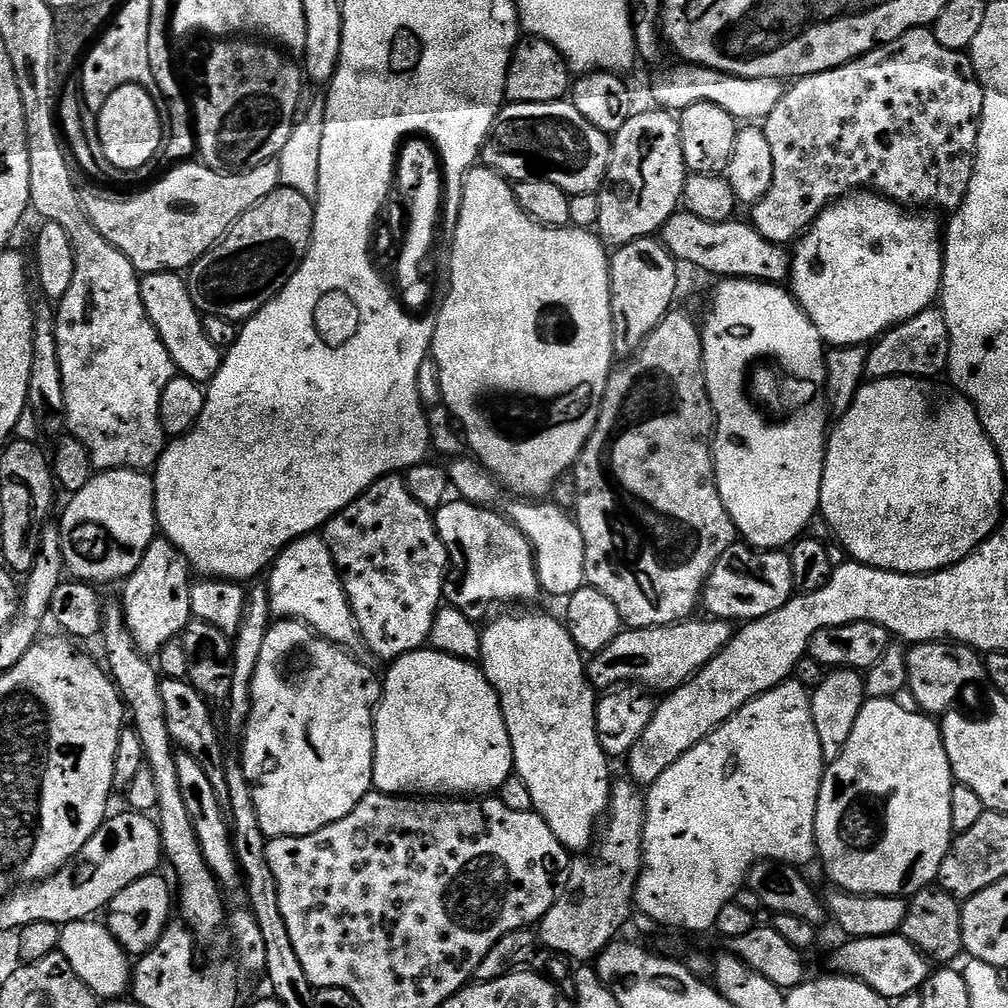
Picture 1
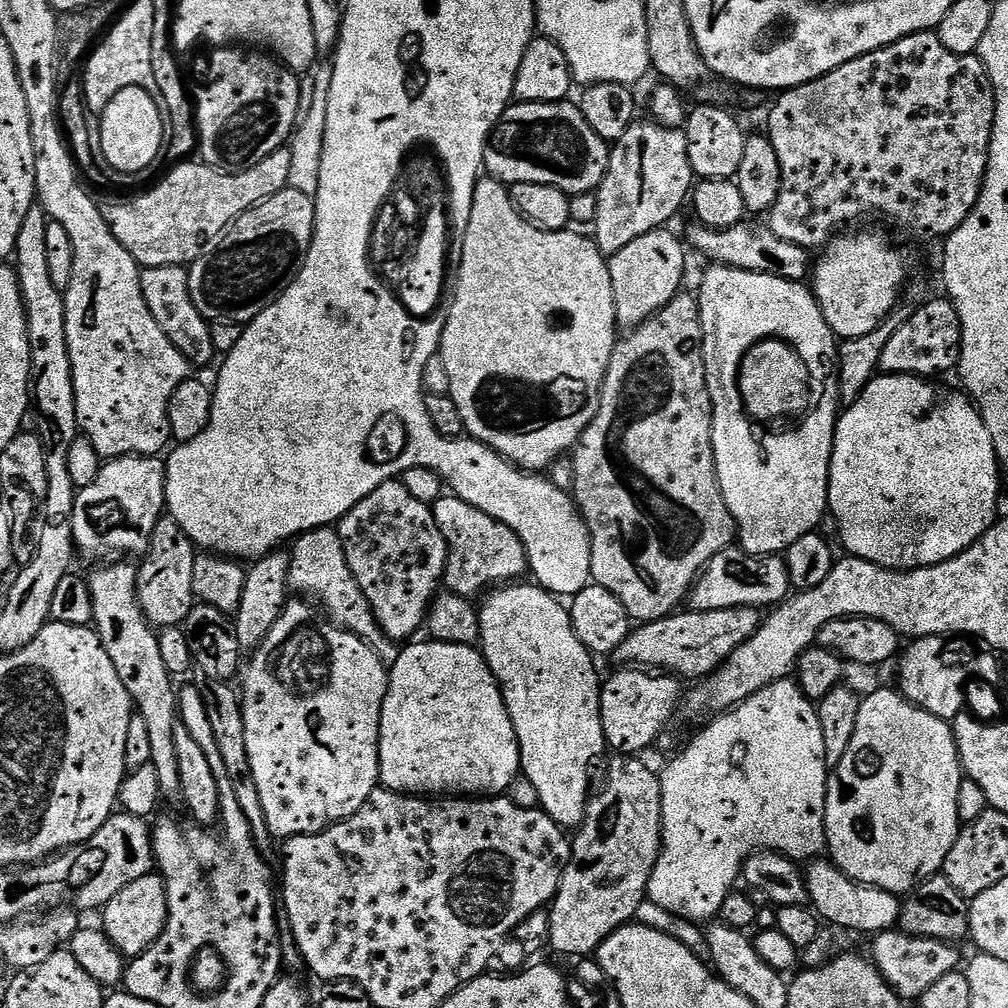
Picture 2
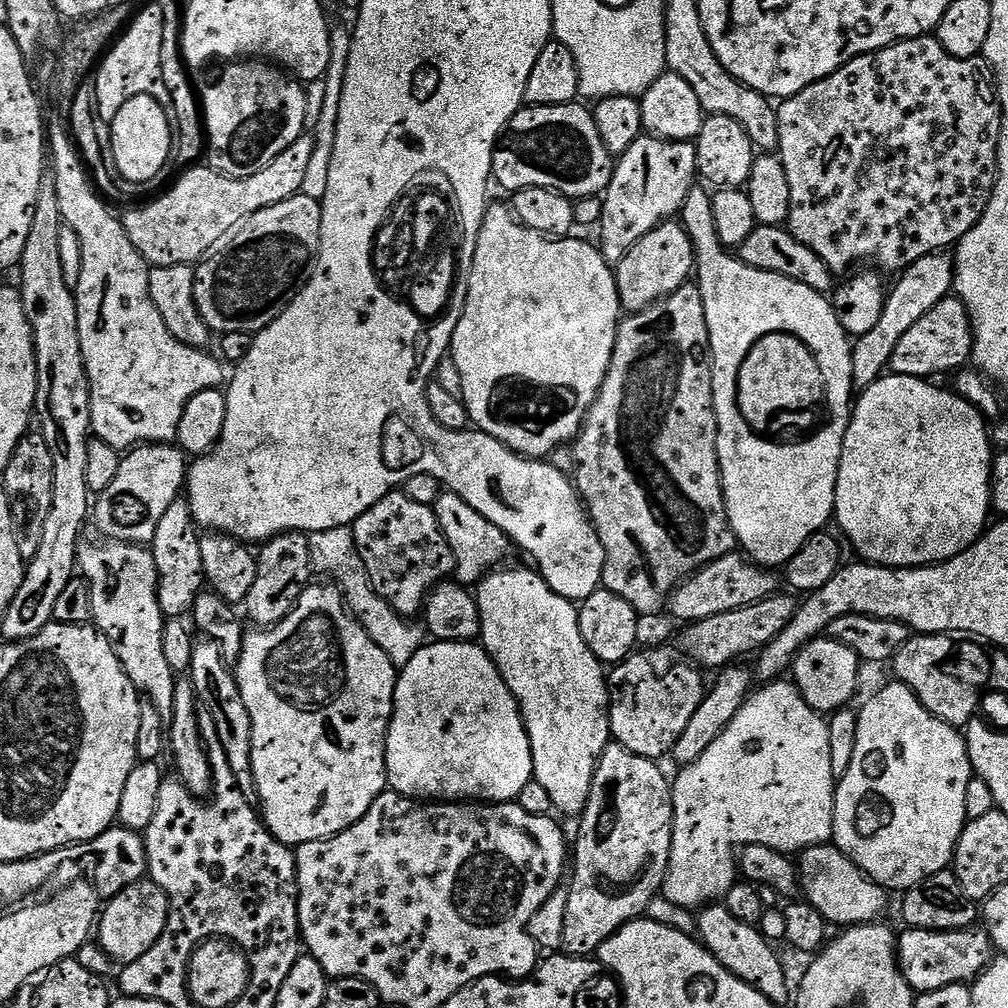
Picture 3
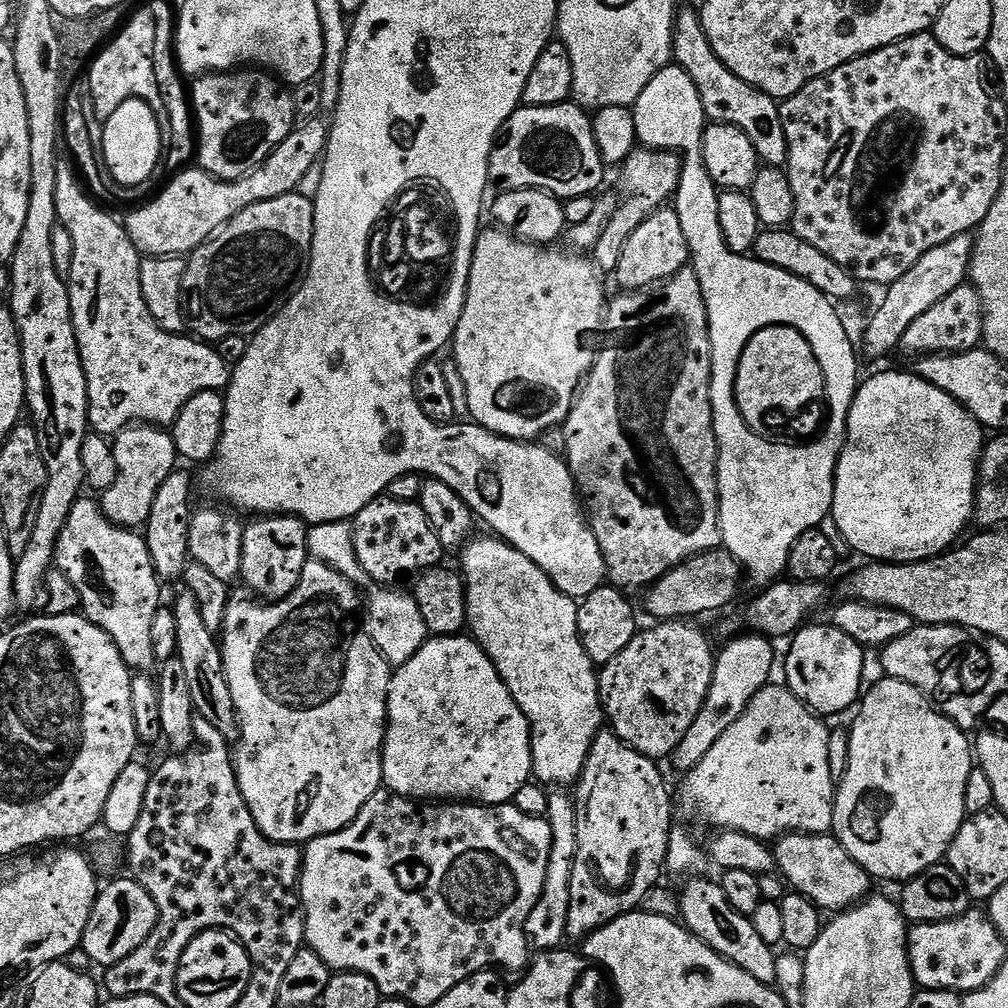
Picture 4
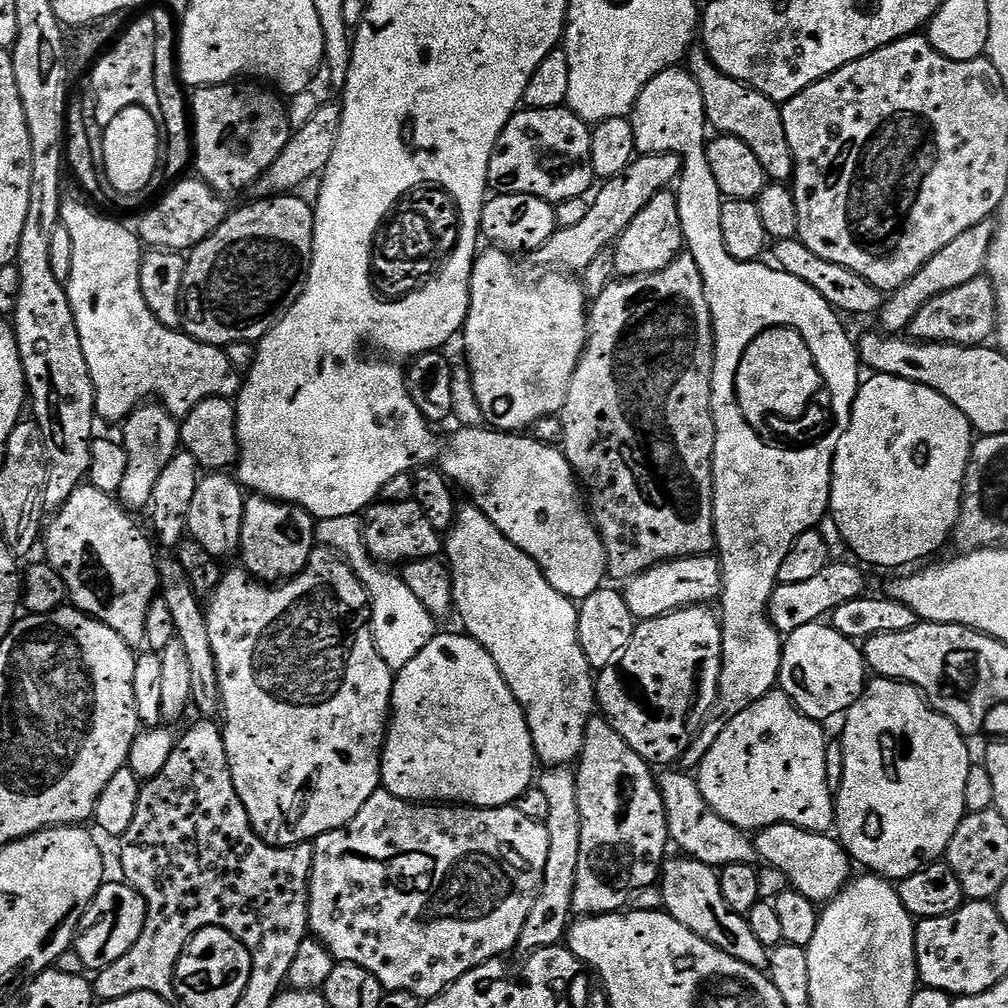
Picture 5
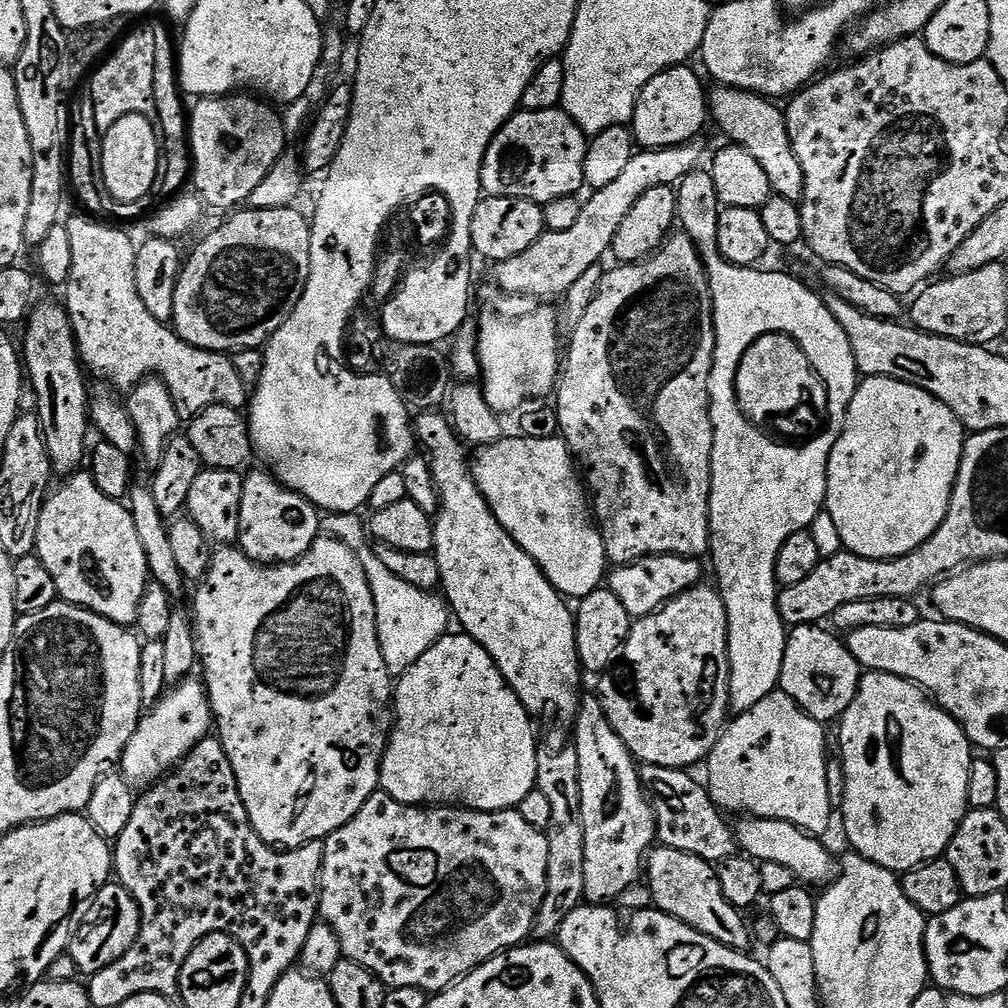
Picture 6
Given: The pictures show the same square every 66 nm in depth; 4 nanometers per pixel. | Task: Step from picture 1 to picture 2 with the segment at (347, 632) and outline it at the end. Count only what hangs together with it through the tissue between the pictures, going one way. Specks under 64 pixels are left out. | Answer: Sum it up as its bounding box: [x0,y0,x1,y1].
[288,526,400,666]

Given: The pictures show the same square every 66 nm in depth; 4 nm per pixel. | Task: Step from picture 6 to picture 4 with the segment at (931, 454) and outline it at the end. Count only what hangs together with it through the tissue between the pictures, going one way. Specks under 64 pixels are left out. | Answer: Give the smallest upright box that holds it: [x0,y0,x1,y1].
[830,371,986,564]

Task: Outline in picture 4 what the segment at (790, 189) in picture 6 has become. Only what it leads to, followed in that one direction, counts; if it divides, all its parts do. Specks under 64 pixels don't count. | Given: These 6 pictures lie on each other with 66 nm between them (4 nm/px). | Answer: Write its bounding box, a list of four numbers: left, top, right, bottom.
[672,11,788,166]

